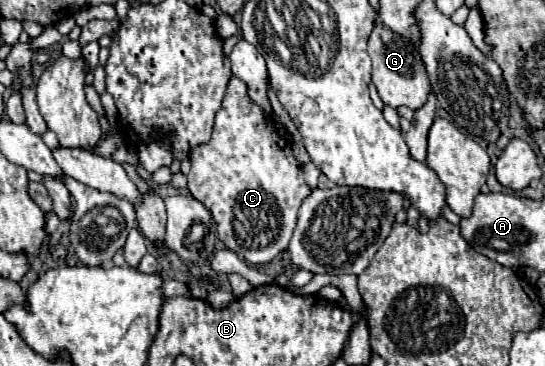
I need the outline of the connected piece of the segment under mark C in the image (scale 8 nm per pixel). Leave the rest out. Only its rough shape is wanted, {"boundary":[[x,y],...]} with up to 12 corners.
{"boundary":[[229,79],[189,191],[249,265],[289,247],[313,189]]}

